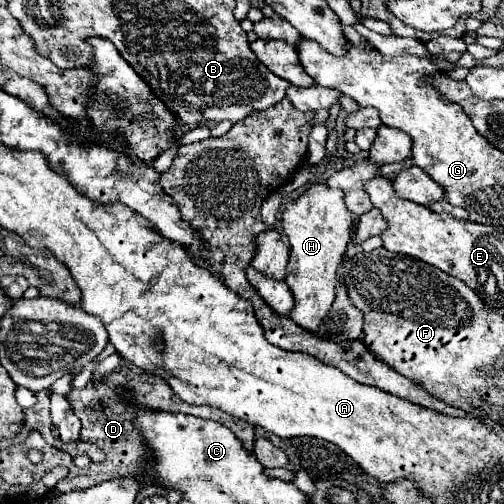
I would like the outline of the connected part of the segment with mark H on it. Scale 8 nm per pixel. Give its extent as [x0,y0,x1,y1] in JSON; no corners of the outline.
[282,182,352,330]

